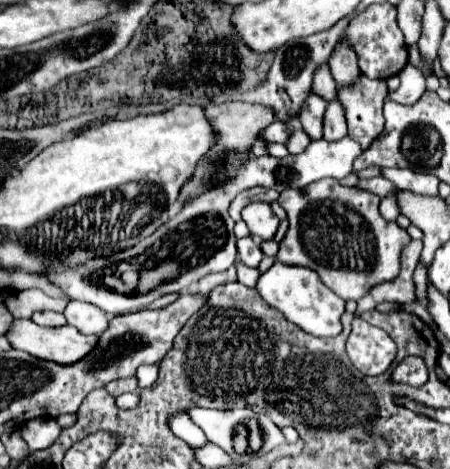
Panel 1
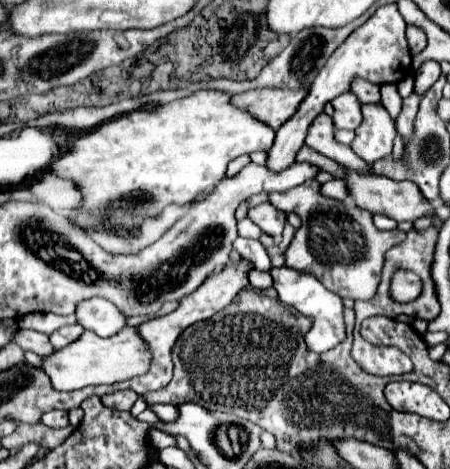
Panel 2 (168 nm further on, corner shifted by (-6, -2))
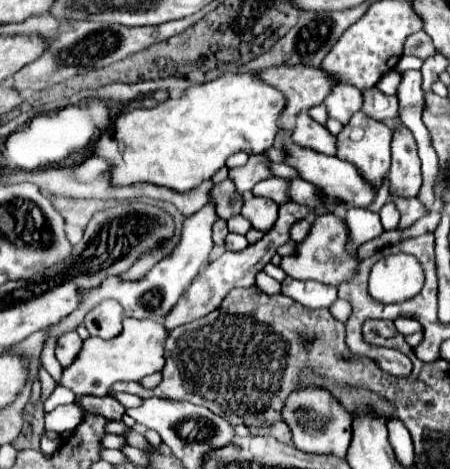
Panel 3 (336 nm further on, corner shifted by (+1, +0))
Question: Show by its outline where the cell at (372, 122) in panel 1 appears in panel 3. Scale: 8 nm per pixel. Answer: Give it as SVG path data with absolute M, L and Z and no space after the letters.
M356 112L348 124L344 124L342 132L338 134L338 158L340 160L346 160L350 164L354 164L362 178L370 182L370 186L374 186L376 190L382 186L384 182L384 176L388 174L388 168L390 168L390 140L392 140L392 130L382 124L382 122L376 122L374 118L368 118L366 114L362 112Z

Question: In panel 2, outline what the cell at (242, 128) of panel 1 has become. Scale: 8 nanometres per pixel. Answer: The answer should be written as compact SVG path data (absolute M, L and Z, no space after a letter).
M247 90L233 96L231 104L255 116L255 120L269 124L273 130L277 130L285 120L295 114L305 94L307 90Z

